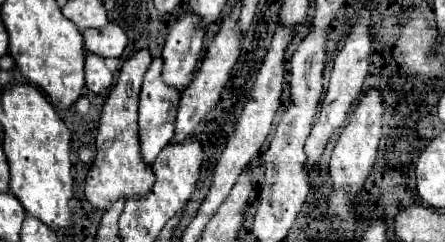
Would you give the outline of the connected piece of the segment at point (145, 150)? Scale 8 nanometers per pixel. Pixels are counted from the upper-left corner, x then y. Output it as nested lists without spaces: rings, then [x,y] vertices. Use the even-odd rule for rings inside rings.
[[[162,58],[152,60],[152,66],[148,68],[140,92],[140,106],[138,106],[138,138],[140,138],[140,154],[146,162],[146,166],[152,166],[160,150],[172,140],[174,136],[174,120],[176,120],[176,108],[180,100],[180,92],[166,86],[160,78],[162,70]]]

